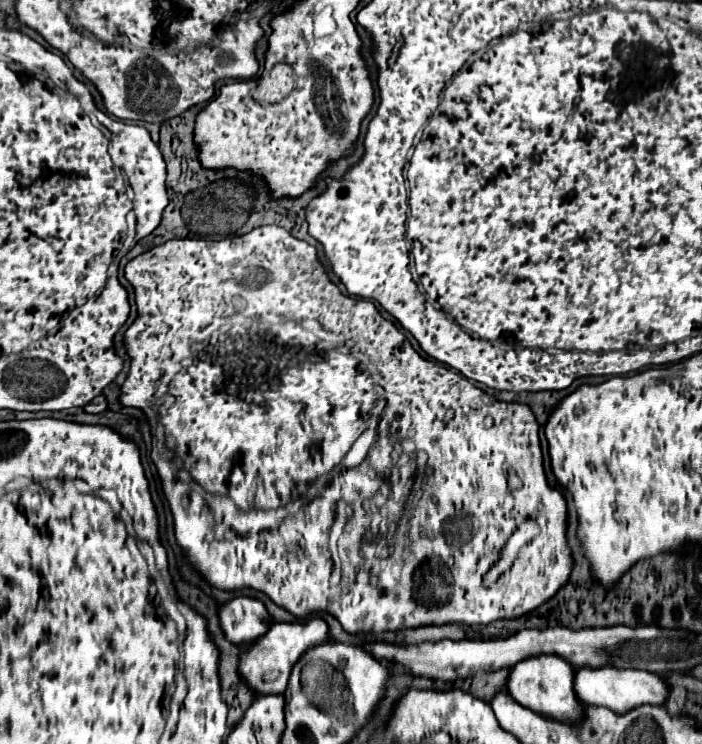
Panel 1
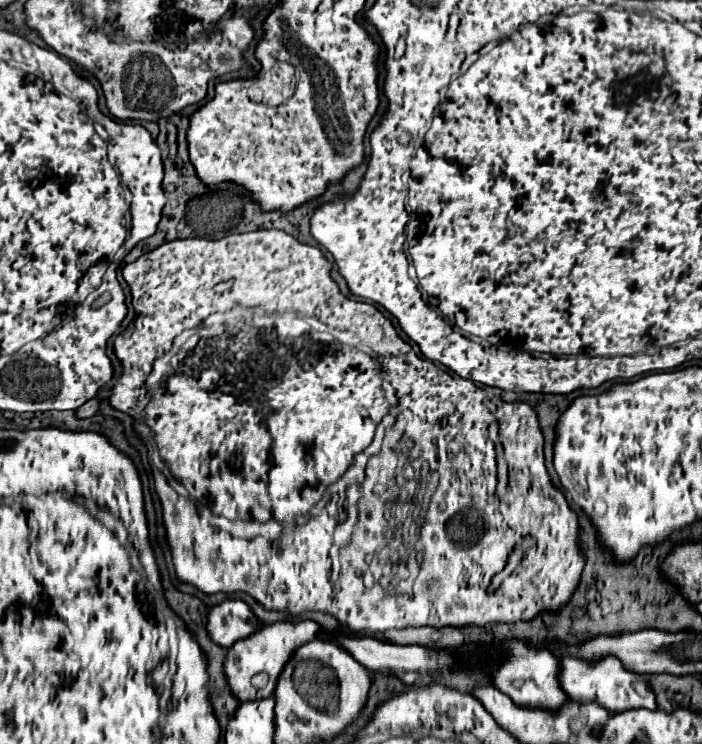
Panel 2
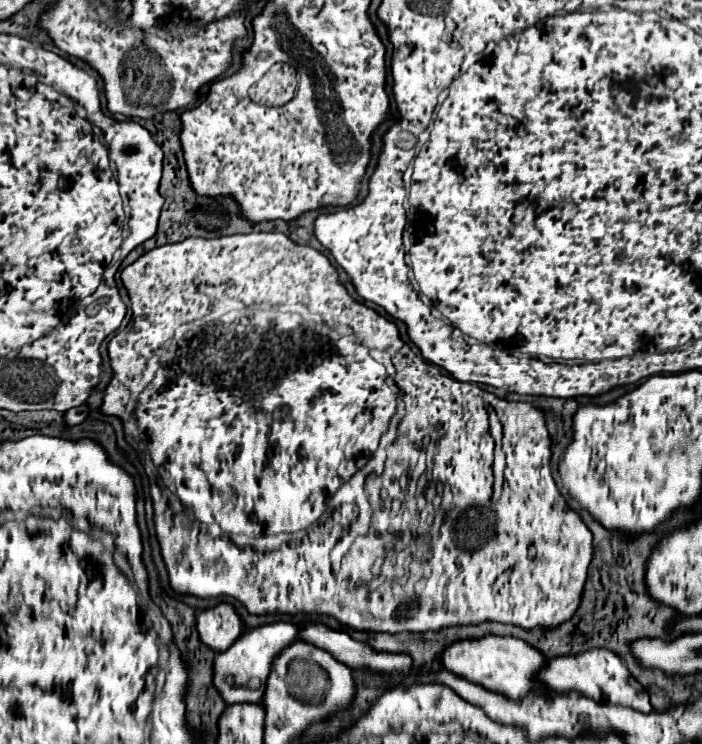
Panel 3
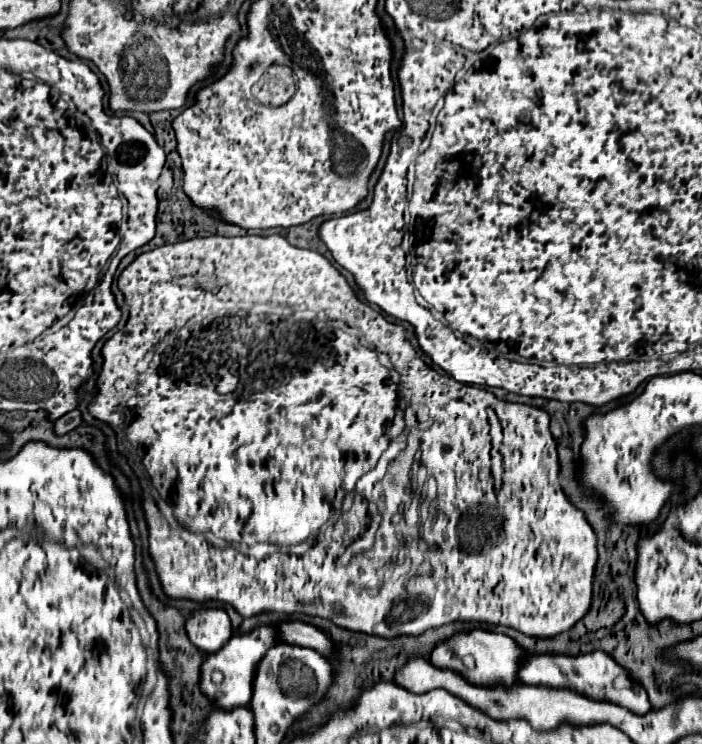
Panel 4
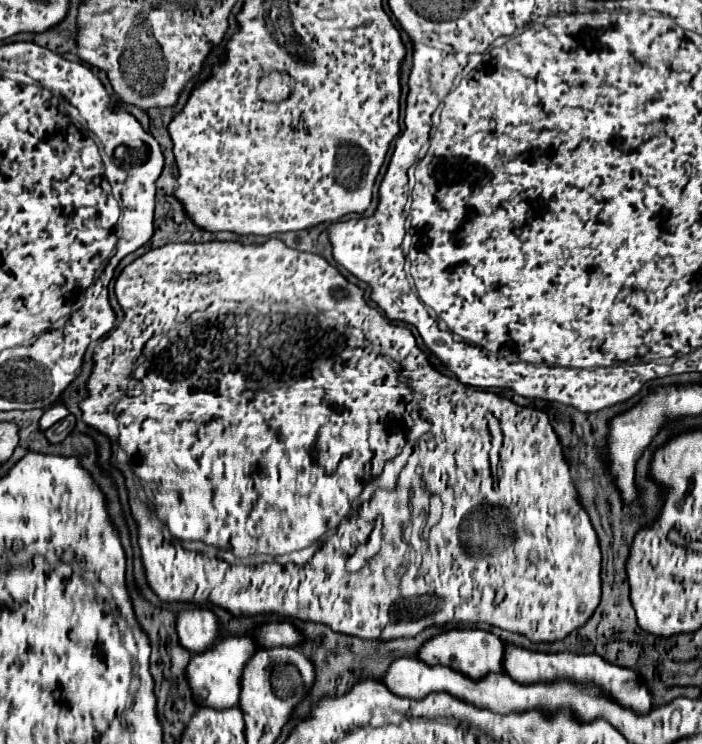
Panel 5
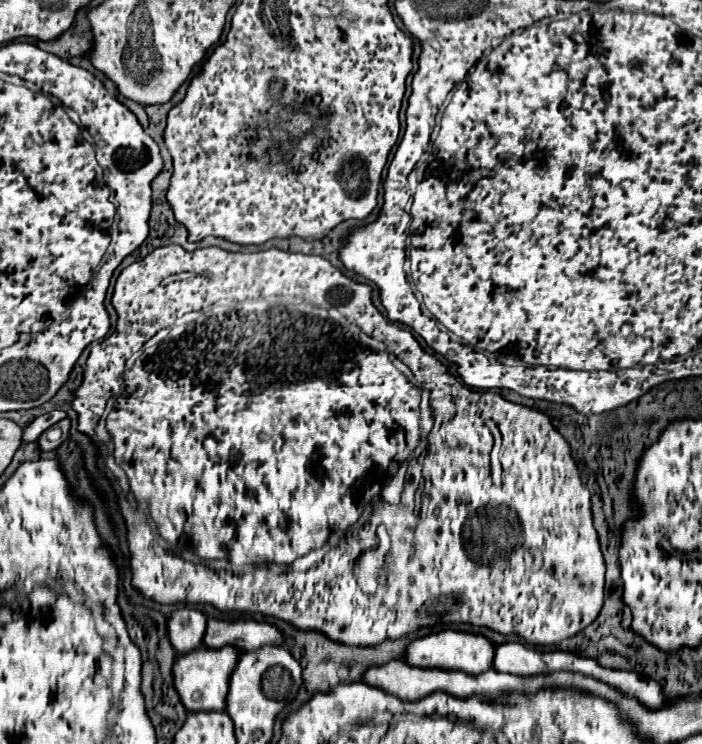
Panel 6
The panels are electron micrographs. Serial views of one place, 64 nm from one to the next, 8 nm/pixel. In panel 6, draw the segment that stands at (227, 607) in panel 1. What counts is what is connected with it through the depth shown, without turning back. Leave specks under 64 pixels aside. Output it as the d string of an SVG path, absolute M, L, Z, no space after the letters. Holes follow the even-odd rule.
M192 608L176 610L168 616L168 638L178 654L186 654L202 646L206 632L206 616Z

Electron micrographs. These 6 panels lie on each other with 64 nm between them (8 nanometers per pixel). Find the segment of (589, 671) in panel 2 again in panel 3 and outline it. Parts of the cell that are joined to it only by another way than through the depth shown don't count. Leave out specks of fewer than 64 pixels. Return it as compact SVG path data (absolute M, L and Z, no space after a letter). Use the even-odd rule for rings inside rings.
M604 648L588 650L588 652L576 654L576 656L556 656L552 662L548 660L548 668L544 668L544 672L540 672L540 676L542 676L540 680L544 680L544 684L548 684L548 688L552 688L552 692L576 690L582 696L588 696L596 702L628 706L638 712L652 712L648 692L630 676L624 662L614 652L604 650Z

